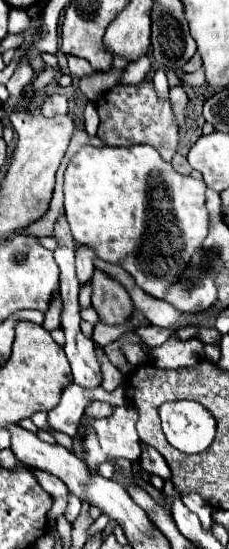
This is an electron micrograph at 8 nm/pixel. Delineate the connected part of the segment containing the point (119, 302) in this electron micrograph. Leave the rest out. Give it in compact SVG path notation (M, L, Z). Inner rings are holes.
M95 271L93 279L93 309L99 315L99 321L105 325L125 325L129 313L133 311L131 297L127 289L107 277L103 271Z

